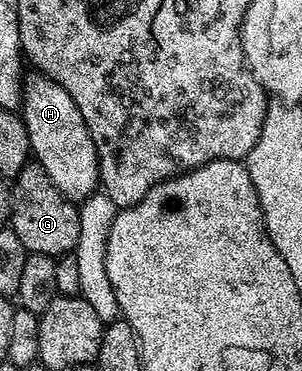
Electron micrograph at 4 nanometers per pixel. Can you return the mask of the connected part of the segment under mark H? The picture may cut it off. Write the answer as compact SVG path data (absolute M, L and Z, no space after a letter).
M45 72L31 73L22 81L20 115L28 130L33 159L41 164L48 178L56 182L56 190L60 190L64 198L75 202L86 200L99 191L100 181L96 142L92 142L84 114L80 114L80 106L72 102L72 94L68 94L60 82L52 82Z

